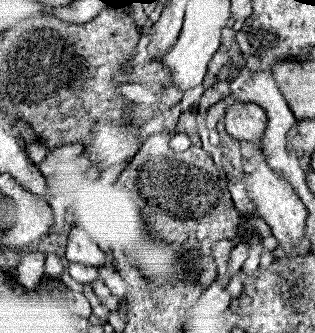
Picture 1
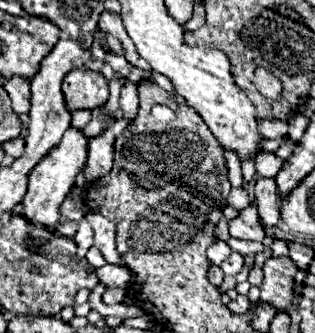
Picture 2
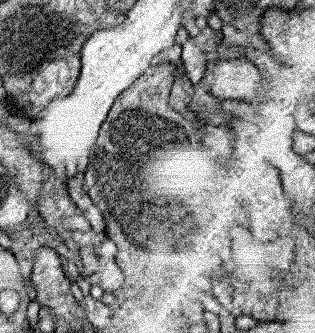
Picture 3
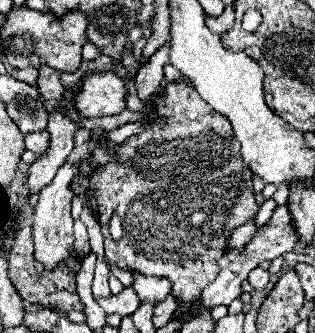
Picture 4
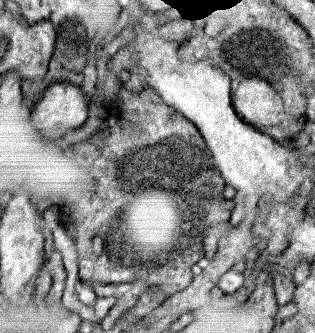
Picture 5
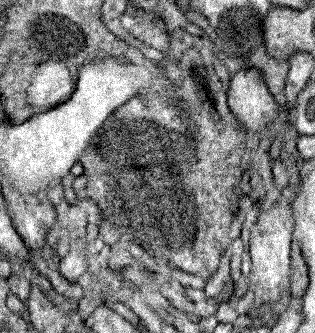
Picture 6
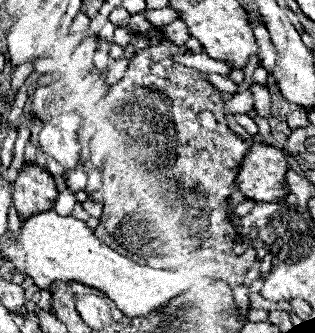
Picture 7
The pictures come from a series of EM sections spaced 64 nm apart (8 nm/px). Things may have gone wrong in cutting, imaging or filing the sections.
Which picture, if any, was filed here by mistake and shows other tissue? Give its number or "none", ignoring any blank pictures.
none

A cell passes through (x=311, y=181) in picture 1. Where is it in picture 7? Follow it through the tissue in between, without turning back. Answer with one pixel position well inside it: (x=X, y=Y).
(x=297, y=119)

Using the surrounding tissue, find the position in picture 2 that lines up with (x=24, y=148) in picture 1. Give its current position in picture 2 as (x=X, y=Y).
(x=306, y=122)

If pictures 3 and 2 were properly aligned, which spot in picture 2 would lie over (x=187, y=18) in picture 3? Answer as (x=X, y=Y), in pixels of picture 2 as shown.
(x=124, y=37)

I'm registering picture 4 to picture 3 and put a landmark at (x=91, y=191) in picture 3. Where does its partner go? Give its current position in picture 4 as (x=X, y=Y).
(x=245, y=214)

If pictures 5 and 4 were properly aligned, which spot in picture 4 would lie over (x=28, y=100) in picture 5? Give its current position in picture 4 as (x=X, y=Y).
(x=69, y=88)

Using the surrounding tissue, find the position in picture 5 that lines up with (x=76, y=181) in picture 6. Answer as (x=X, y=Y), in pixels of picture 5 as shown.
(x=229, y=204)

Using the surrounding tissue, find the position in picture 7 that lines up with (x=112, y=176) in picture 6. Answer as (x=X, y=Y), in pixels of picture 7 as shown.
(x=125, y=201)

